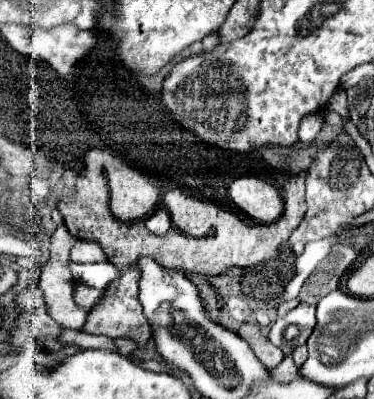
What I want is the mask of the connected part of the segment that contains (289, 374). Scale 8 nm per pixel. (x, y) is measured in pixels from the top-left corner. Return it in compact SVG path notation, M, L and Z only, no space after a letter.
M285 357L283 363L277 367L277 369L271 369L273 373L273 379L279 381L279 383L291 383L295 377L297 377L297 367L293 363L293 357Z

